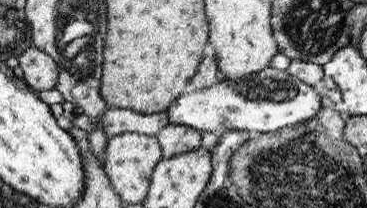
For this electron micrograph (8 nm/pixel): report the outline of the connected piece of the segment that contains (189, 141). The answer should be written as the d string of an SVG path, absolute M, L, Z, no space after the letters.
M167 124L156 135L162 144L163 158L170 159L201 147L201 132L191 126Z

